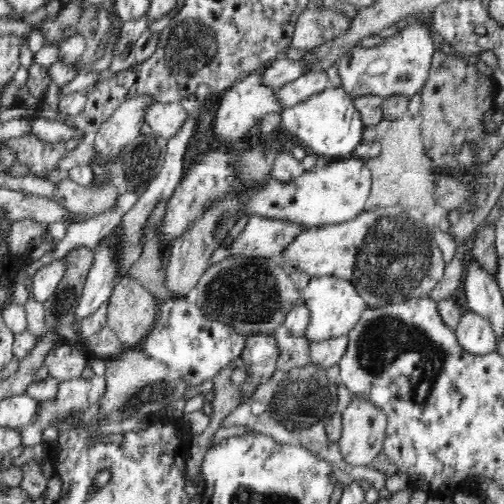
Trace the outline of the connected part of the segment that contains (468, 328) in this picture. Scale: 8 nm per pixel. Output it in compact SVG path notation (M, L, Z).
M472 311L466 312L455 328L458 343L474 355L490 355L497 351L499 340L493 326Z

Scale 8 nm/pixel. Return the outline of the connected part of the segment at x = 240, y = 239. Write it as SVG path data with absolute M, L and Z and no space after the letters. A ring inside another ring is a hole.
M254 216L250 223L234 238L231 256L279 257L283 251L307 228L294 222Z

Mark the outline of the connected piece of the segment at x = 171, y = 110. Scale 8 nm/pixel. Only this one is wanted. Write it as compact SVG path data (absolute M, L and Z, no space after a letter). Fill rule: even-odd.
M180 103L150 104L145 111L145 122L151 126L151 132L163 139L171 139L188 118L188 112Z

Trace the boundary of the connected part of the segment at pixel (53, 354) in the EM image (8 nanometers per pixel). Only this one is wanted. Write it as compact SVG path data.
M63 343L47 353L43 366L47 368L48 376L65 383L80 377L89 357L81 348Z

